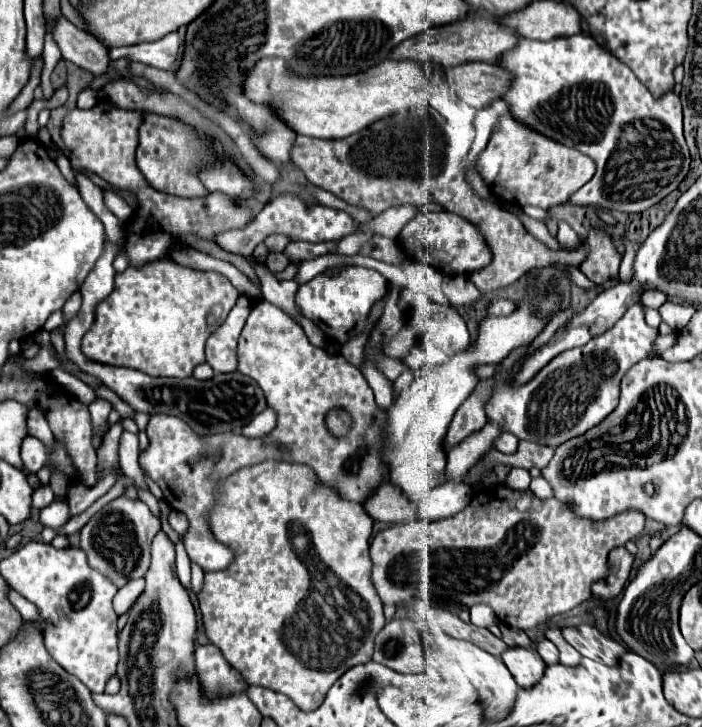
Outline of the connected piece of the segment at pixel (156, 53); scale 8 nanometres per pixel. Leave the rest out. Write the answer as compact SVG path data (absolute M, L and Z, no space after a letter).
M171 32L165 38L155 40L155 42L143 42L143 44L135 44L135 46L109 50L109 58L113 58L113 60L127 56L129 60L145 62L155 68L171 70L171 72L175 72L179 68L179 54L181 54L181 42L175 32Z

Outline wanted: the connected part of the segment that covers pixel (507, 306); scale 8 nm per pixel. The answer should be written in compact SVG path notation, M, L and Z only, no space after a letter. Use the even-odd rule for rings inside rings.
M497 300L489 306L491 316L509 316L509 314L513 314L513 310L515 310L515 302L511 302L511 300Z

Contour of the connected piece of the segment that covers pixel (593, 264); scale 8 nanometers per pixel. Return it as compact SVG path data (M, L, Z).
M591 228L587 234L589 256L579 264L579 270L593 282L603 284L619 274L621 254L613 242L613 234L603 228Z

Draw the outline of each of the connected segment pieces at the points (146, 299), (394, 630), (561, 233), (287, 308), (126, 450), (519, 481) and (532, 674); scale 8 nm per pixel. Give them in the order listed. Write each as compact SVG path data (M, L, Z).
M173 260L151 262L143 270L131 270L115 276L115 288L103 304L97 306L95 324L83 336L83 352L87 358L101 364L121 364L143 370L153 376L187 378L195 366L205 362L205 342L221 326L239 298L237 288L219 272L199 272L185 268Z
M391 620L375 638L375 662L383 662L395 672L423 672L423 640L421 640L421 620Z
M558 224L558 232L557 232L557 240L559 240L559 244L561 244L561 248L565 250L577 250L580 244L580 239L571 226L567 226L567 224Z
M255 268L259 280L261 280L261 290L263 290L263 298L271 304L275 304L277 308L281 308L283 312L287 312L291 318L299 318L303 316L301 310L295 304L295 294L297 294L297 282L293 280L277 280L275 276L271 276L267 270L263 268Z
M123 432L121 434L121 446L119 446L119 458L121 458L123 472L125 472L125 476L129 476L131 480L134 480L137 487L149 490L144 479L143 470L137 464L137 456L139 456L139 440L137 440L137 434Z
M512 468L508 474L505 485L514 490L525 491L529 488L531 476L529 471L522 468Z
M507 648L501 660L509 666L509 672L523 690L533 688L545 672L545 664L533 648Z

